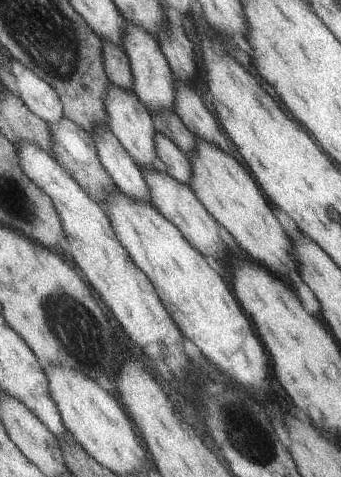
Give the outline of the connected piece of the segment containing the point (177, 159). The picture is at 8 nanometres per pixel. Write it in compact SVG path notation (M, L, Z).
M154 133L153 141L156 156L164 162L166 172L178 182L189 186L191 164L186 152L180 150L165 134Z

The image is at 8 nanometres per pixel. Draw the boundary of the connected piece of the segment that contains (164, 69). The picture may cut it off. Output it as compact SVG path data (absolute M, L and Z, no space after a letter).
M130 21L125 22L123 34L123 49L128 55L133 76L133 88L136 96L150 114L154 111L173 111L175 103L174 78L168 61L161 51L159 40L152 33L136 26Z

